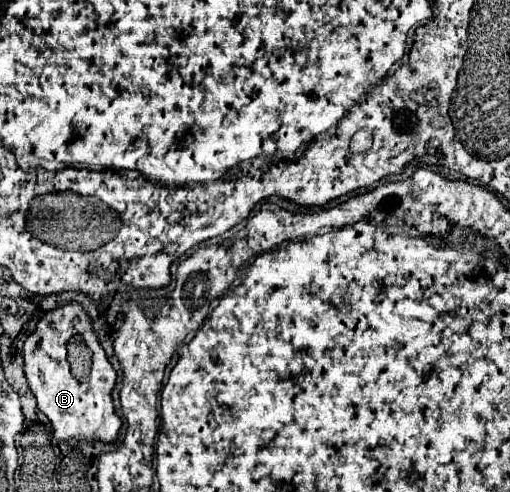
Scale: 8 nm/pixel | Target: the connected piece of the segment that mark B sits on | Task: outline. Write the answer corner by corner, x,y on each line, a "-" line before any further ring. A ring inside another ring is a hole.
71,301
61,307
47,311
39,321
35,331
23,343
23,361
25,361
25,377
37,399
39,411
43,411
53,427
53,437
57,441
67,439
101,439
115,441
121,429
121,419
115,415
111,391
115,387
117,371
107,359
97,331
93,329
93,319
81,307
81,303
-
81,333
85,337
87,347
93,351
93,365
87,381
77,381
71,375
67,363
65,343
71,335

